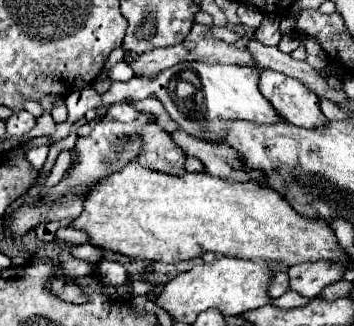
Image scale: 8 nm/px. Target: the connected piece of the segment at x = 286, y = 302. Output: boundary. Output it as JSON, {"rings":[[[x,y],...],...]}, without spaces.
{"rings":[[[286,291],[280,299],[274,299],[272,303],[274,303],[274,305],[280,305],[280,307],[300,307],[300,305],[304,307],[304,305],[310,303],[310,299],[298,295],[296,291]]]}

